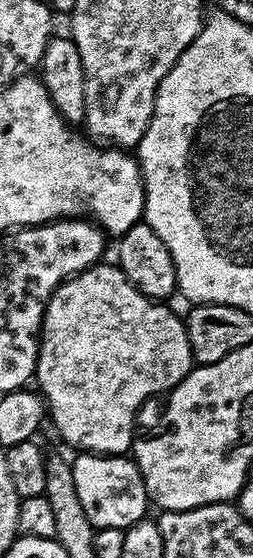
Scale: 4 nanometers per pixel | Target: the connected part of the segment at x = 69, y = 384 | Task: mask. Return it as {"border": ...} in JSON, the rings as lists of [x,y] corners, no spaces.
{"border":[[[98,263],[92,265],[90,269],[85,269],[81,273],[77,273],[74,277],[69,277],[61,286],[55,290],[55,292],[51,295],[51,299],[45,305],[45,318],[41,321],[41,346],[39,347],[39,351],[35,355],[35,360],[37,363],[37,371],[35,374],[35,385],[39,390],[42,397],[45,398],[45,403],[47,406],[47,417],[51,422],[53,421],[53,425],[57,428],[57,433],[62,437],[63,440],[66,441],[67,444],[70,445],[71,448],[77,449],[73,451],[80,451],[81,453],[100,453],[102,455],[125,455],[132,450],[133,442],[135,440],[135,432],[133,433],[133,420],[137,417],[137,408],[140,407],[141,404],[144,403],[148,397],[153,397],[156,393],[164,394],[166,391],[170,389],[174,389],[175,386],[179,384],[180,381],[184,379],[187,374],[189,374],[189,370],[194,368],[195,362],[193,359],[193,352],[191,351],[191,343],[187,343],[187,331],[185,330],[184,320],[180,316],[176,317],[175,314],[172,313],[171,310],[168,309],[168,304],[158,303],[156,301],[152,301],[150,297],[145,297],[141,292],[134,287],[133,284],[128,281],[123,275],[123,271],[116,264],[110,263],[110,265],[105,265],[106,263]]]}

